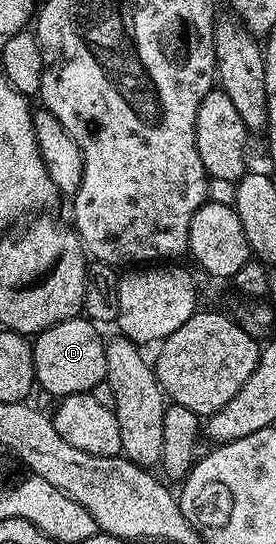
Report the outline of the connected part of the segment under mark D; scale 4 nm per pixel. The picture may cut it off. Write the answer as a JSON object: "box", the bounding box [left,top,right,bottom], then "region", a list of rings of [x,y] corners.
{"box":[33,318,106,398],"region":[[[89,318],[65,320],[33,337],[34,378],[39,389],[51,392],[54,398],[93,393],[94,387],[106,379],[106,340]]]}

